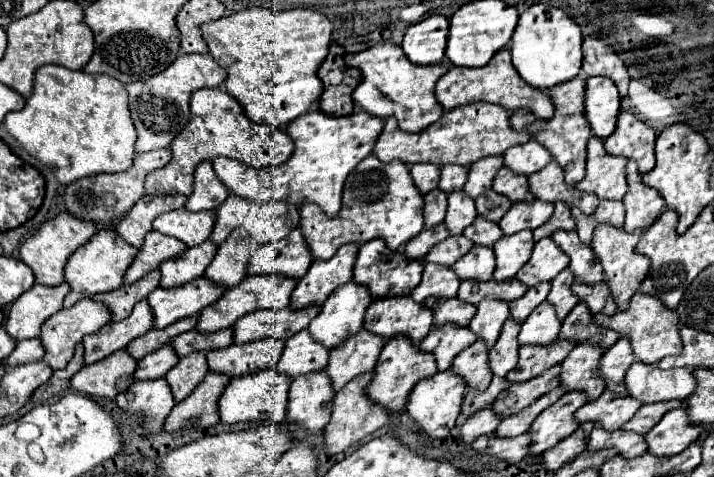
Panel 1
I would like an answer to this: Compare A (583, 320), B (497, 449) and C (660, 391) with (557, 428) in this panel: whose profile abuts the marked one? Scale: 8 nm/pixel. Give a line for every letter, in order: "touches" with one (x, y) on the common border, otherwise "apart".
A: apart
B: touches (529, 442)
C: apart

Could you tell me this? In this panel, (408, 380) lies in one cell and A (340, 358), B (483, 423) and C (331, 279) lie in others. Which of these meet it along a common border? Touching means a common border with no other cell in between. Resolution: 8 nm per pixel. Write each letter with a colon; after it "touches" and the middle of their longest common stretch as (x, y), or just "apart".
A: touches (378, 355)
B: apart
C: apart

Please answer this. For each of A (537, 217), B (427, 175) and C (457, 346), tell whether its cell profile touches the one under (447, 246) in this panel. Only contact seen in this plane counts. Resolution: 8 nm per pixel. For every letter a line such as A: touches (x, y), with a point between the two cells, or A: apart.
A: apart
B: apart
C: apart

